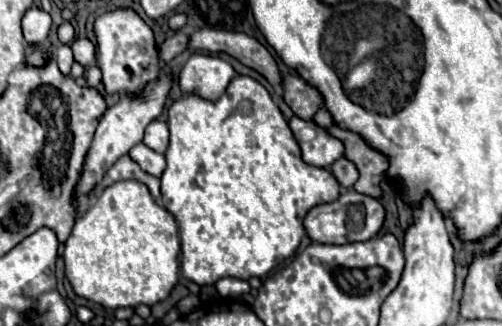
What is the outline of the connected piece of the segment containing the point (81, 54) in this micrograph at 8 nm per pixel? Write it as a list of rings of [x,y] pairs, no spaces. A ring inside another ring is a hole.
[[[76,39],[72,43],[72,51],[74,51],[74,61],[84,67],[90,67],[96,61],[96,47],[88,39]]]

